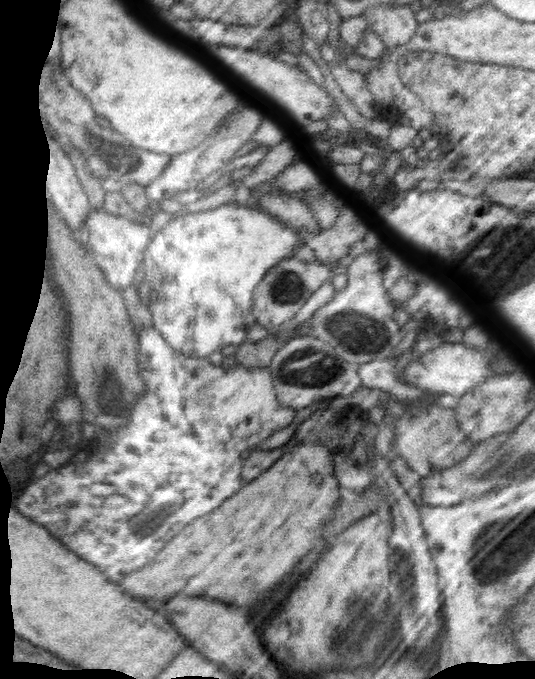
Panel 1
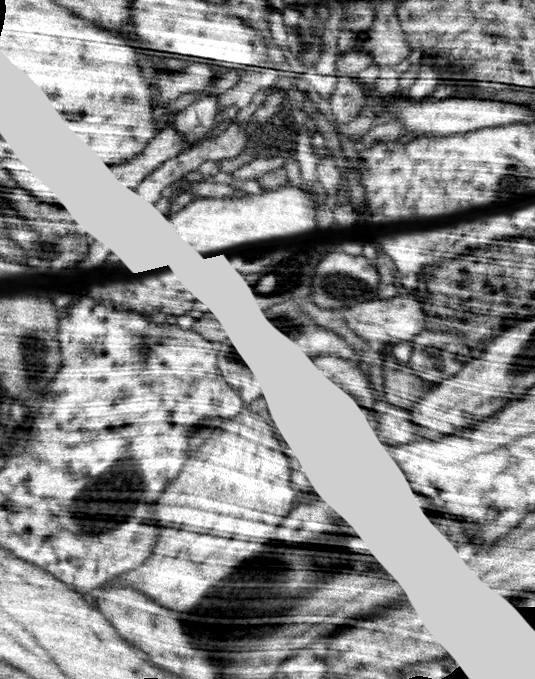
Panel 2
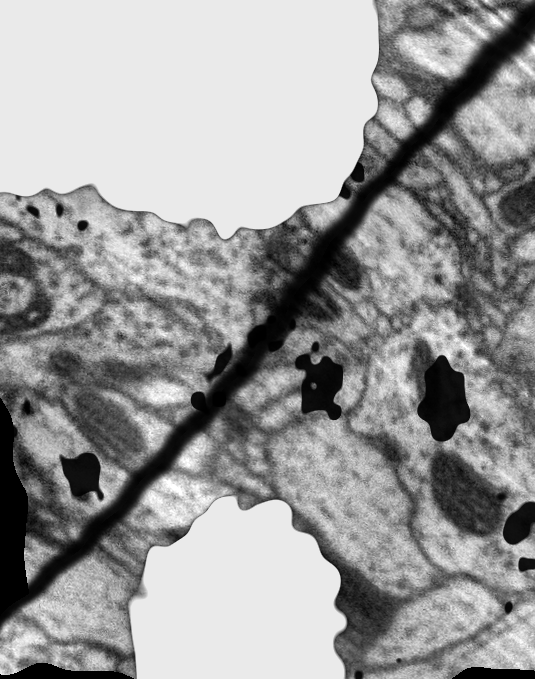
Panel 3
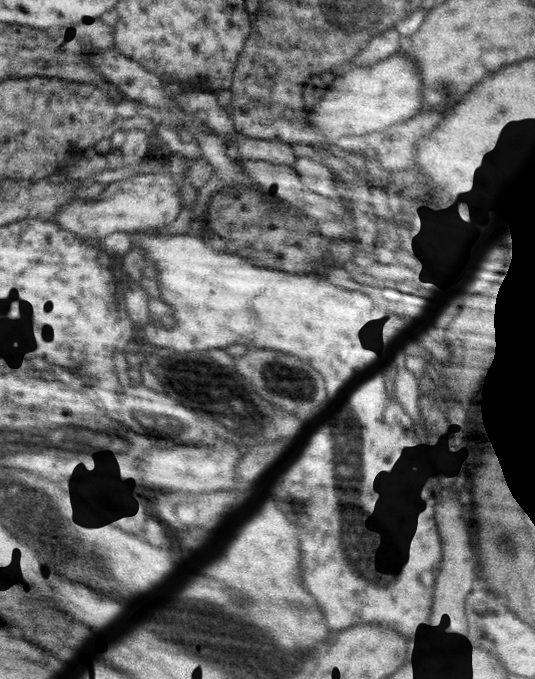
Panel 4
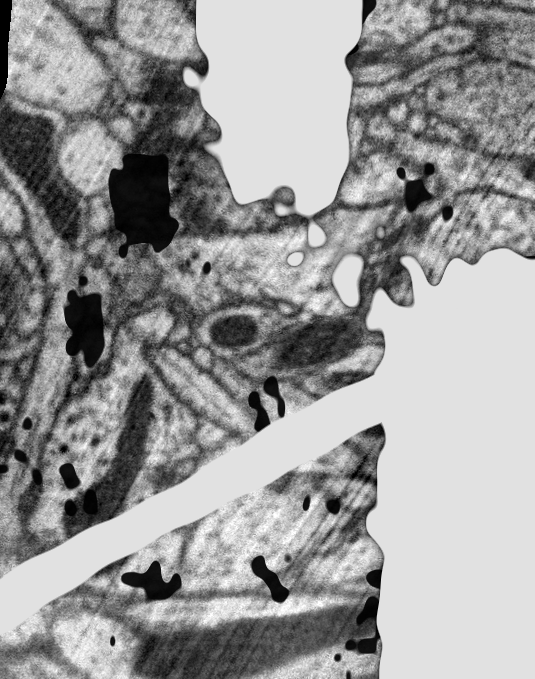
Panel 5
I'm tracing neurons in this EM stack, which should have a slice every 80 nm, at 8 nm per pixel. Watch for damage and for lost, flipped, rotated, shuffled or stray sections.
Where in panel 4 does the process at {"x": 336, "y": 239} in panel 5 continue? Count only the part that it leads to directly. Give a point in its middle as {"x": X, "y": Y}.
{"x": 347, "y": 336}

